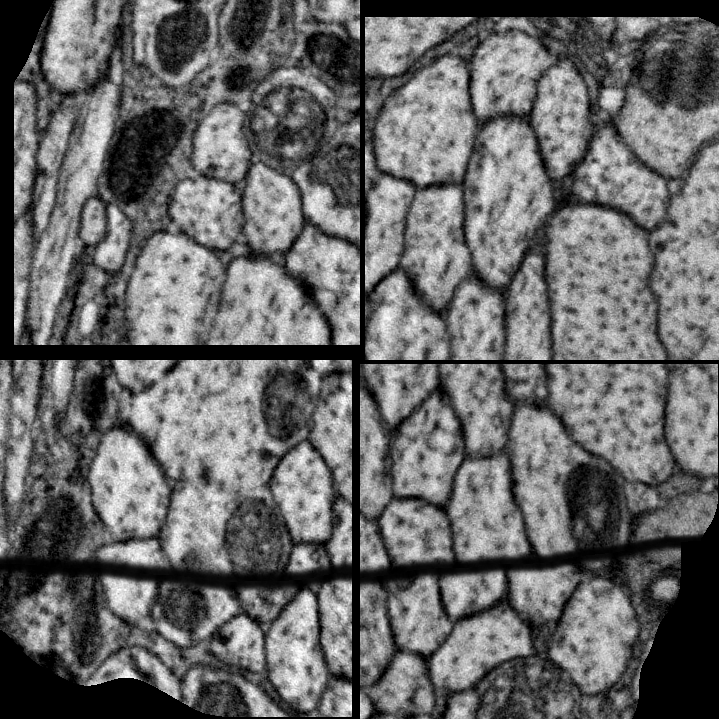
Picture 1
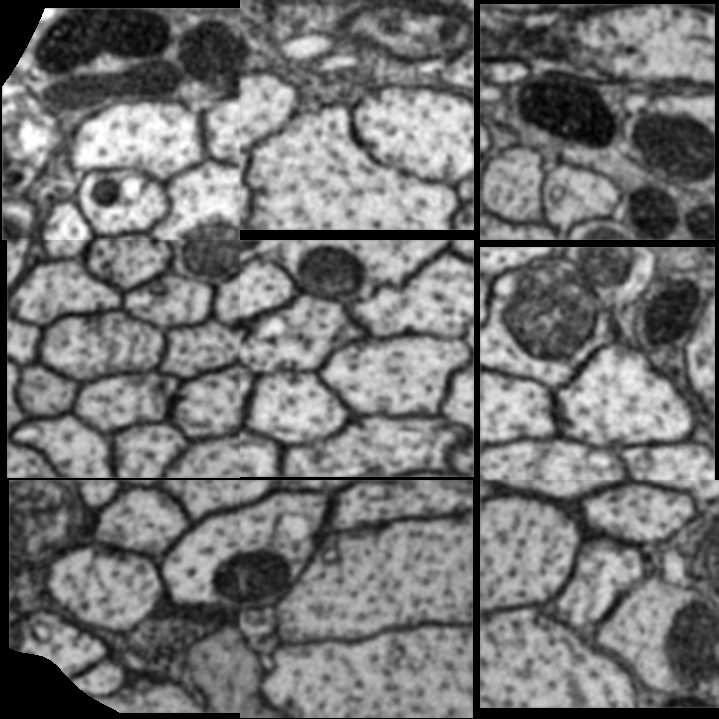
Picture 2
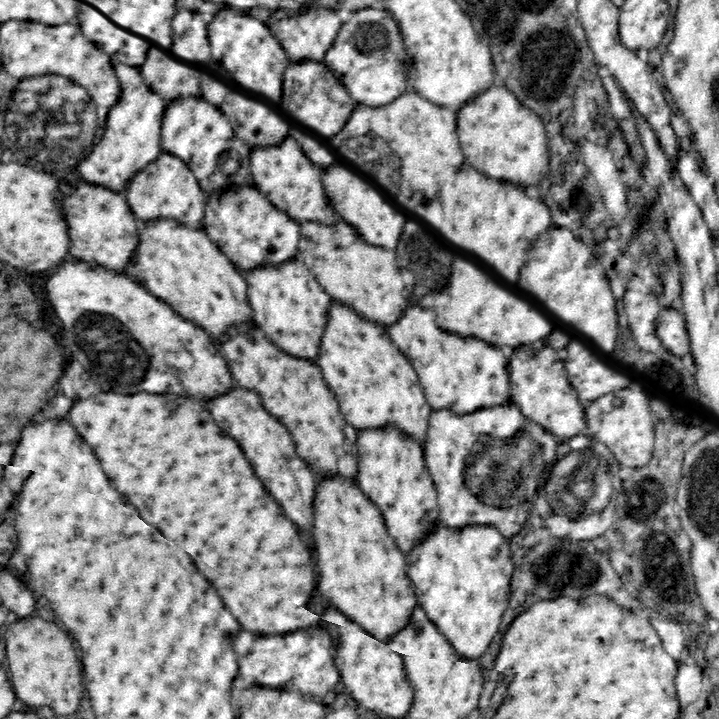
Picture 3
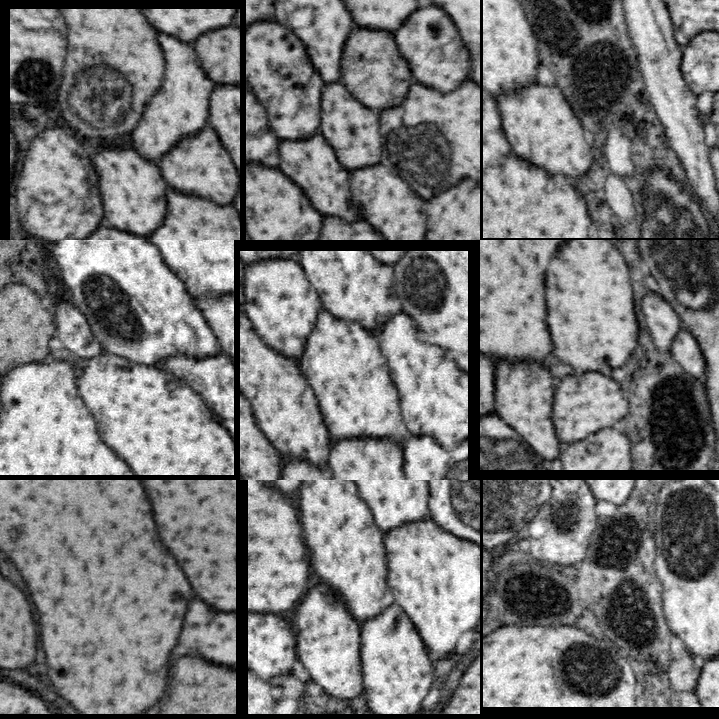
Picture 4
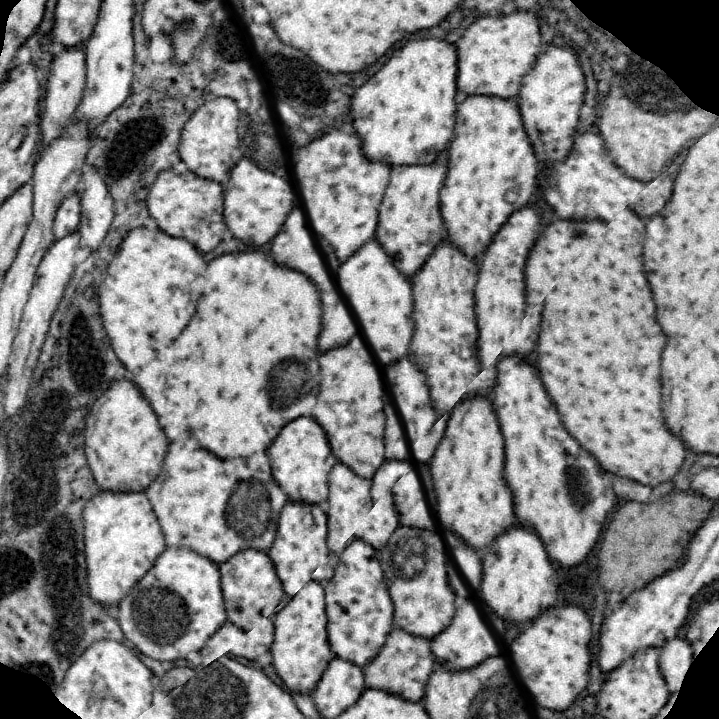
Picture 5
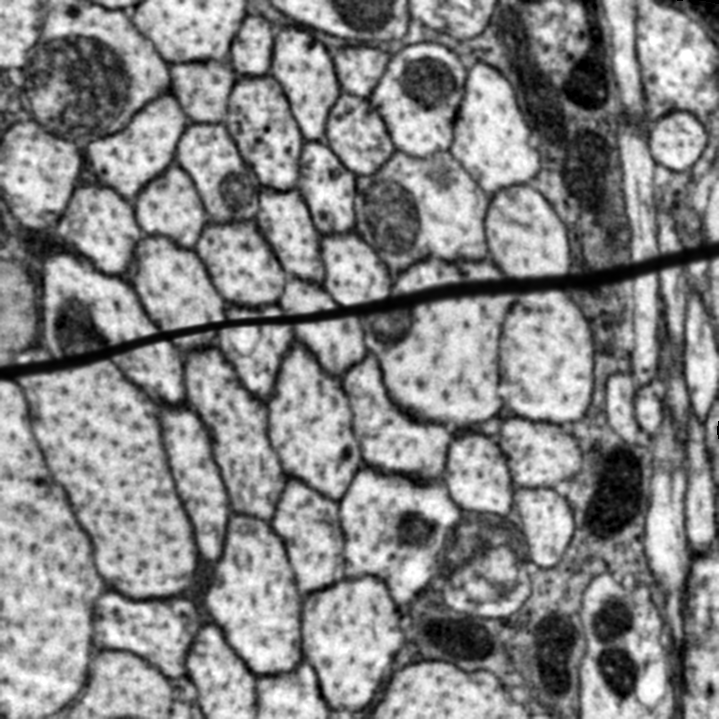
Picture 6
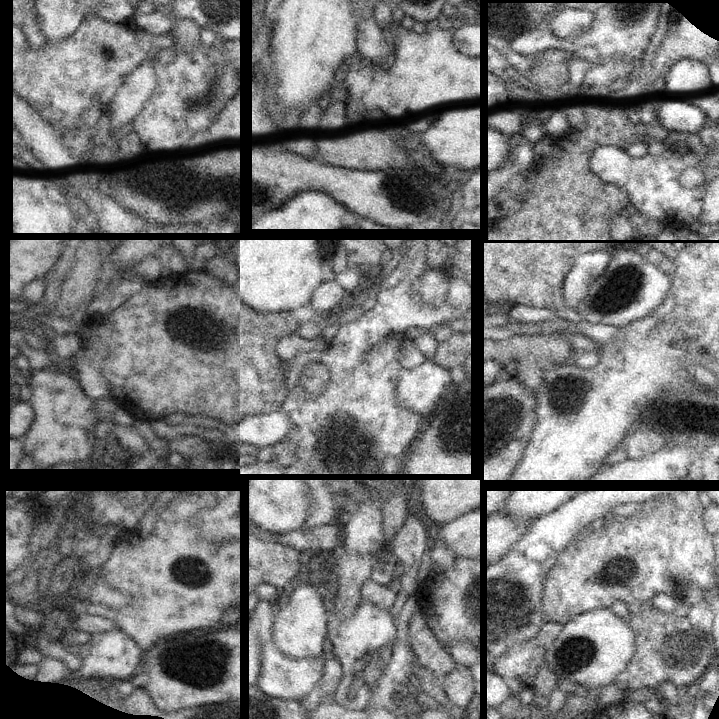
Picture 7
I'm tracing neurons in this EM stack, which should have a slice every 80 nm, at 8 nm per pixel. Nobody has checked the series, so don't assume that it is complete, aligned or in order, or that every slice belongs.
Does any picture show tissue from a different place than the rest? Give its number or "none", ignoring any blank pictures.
7

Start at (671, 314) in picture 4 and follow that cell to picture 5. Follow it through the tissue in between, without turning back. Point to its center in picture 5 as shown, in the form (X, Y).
(96, 202)

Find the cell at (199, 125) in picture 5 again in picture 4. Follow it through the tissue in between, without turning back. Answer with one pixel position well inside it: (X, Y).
(603, 463)

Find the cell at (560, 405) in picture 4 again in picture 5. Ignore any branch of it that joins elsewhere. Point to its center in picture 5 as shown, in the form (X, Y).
(189, 205)

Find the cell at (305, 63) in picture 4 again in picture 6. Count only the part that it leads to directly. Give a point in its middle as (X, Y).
(258, 117)

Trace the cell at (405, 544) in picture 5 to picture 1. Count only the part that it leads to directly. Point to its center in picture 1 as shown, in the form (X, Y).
(418, 621)

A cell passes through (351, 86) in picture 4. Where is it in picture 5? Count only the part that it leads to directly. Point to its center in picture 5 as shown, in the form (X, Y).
(252, 591)

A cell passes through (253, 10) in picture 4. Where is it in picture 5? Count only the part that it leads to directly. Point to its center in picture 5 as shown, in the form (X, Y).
(342, 680)

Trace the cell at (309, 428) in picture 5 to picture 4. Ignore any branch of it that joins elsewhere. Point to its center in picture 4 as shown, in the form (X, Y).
(388, 204)

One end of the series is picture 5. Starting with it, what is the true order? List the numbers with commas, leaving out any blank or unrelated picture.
5, 6, 1, 3, 2, 4

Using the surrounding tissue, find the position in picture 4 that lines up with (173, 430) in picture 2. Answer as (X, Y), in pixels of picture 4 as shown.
(235, 194)

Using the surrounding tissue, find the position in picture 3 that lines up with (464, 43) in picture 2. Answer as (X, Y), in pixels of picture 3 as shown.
(664, 288)

